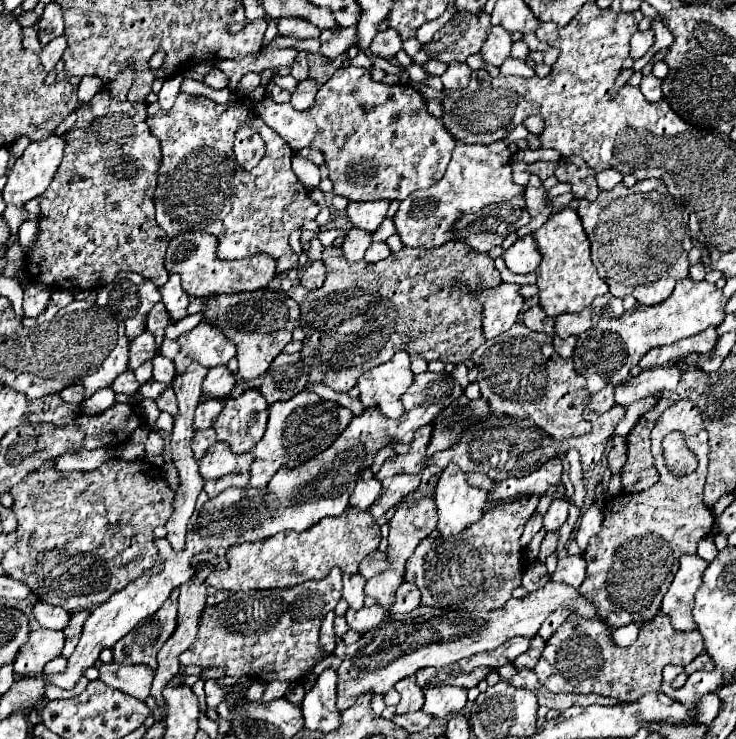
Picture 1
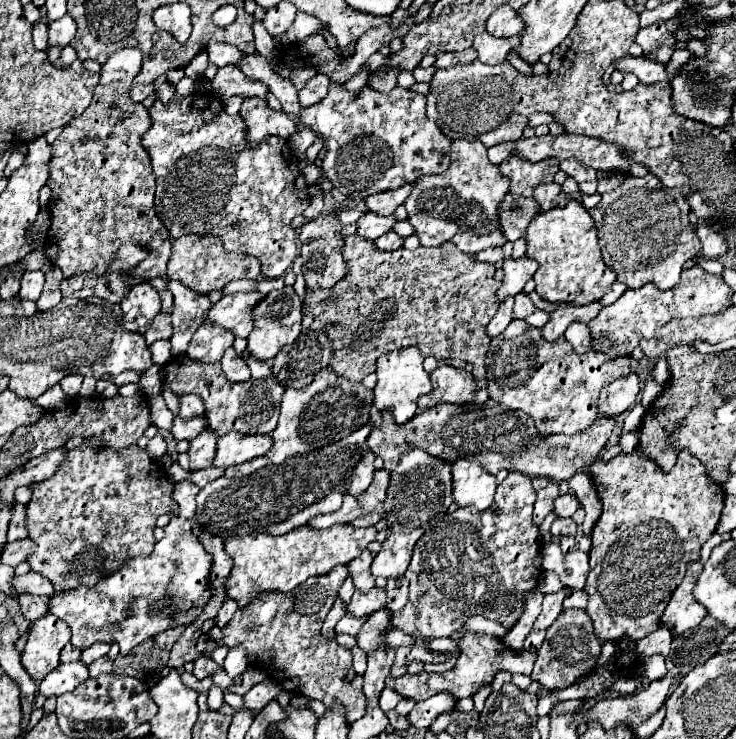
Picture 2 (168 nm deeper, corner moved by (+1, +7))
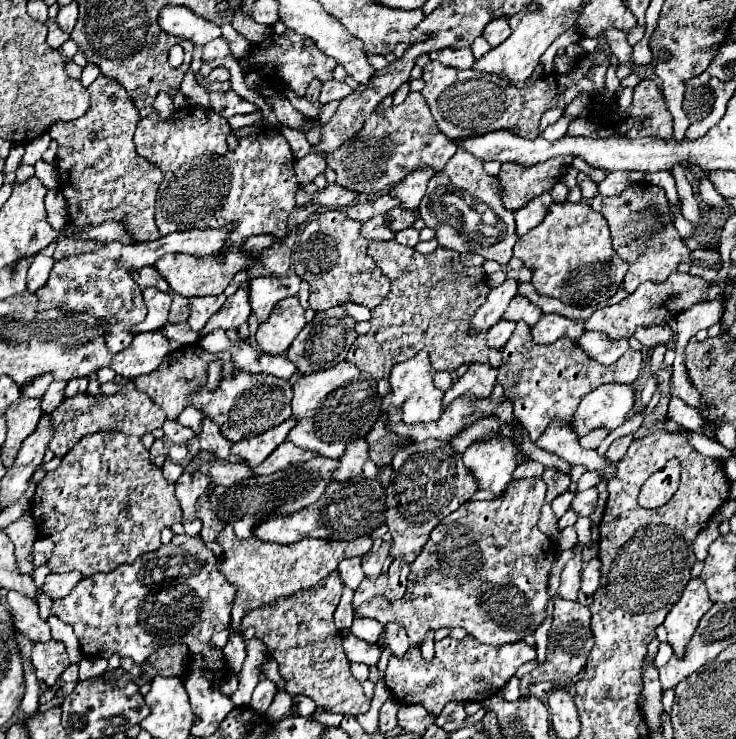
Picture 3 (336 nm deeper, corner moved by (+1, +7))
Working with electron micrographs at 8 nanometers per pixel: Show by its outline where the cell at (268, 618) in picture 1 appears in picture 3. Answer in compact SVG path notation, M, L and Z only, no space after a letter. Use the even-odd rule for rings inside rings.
M332 572L308 590L252 610L242 626L256 628L256 638L266 644L268 654L278 662L284 688L290 696L302 694L328 712L358 716L370 710L370 700L362 692L362 684L350 674L350 662L342 648L342 634L334 624L334 610L340 602L342 588L344 584L338 572Z

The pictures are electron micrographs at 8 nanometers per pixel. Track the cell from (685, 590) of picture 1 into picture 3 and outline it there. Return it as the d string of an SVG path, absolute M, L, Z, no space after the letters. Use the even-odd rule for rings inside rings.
M692 578L682 592L680 600L668 612L664 626L668 630L668 642L674 648L678 658L684 656L684 648L694 636L700 618L710 610L712 600L708 598L708 590L700 578Z

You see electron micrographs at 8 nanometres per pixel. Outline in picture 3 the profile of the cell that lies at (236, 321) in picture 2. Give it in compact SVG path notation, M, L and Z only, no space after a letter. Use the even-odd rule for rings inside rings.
M296 274L288 276L260 276L250 280L250 306L258 322L268 320L272 308L290 296L296 296L300 288L300 278Z

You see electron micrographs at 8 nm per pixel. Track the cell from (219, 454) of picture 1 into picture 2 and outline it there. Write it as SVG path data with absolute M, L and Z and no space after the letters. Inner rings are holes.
M230 432L222 438L218 438L216 458L214 458L212 466L228 468L234 464L248 462L252 458L264 456L268 452L270 444L272 444L270 436L244 436L240 432Z

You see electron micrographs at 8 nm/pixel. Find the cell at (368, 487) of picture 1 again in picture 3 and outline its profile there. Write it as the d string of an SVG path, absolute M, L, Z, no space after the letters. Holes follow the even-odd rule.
M364 438L350 442L338 460L340 460L340 464L334 470L334 480L344 482L344 480L360 476L362 464L368 460L368 442Z

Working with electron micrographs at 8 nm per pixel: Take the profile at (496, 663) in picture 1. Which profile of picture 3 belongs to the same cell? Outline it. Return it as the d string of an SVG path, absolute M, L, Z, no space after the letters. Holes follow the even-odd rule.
M578 552L574 558L568 560L568 564L566 564L564 572L562 572L562 584L558 588L558 594L562 598L576 600L576 594L578 594L578 588L580 588L582 568L584 568L584 562L582 562L582 554Z

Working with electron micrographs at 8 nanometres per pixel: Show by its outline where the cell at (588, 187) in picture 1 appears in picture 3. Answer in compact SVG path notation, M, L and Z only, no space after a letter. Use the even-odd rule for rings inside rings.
M584 172L578 174L578 186L580 186L580 190L582 190L582 196L588 198L588 200L598 194L598 184L592 182L592 180L588 178L588 174L584 174Z

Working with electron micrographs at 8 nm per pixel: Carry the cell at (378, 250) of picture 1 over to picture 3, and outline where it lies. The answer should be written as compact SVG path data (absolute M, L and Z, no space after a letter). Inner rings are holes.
M408 228L408 230L402 230L402 232L398 232L398 234L396 234L396 242L400 242L400 244L404 244L404 246L414 248L414 246L418 244L418 236L420 236L420 232L418 232L418 230Z

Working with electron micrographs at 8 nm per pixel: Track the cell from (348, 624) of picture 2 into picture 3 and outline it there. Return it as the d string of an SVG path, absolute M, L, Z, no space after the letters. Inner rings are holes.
M356 618L352 628L350 628L350 632L356 638L360 638L360 640L364 640L368 644L376 644L376 640L382 634L382 630L384 630L384 624L376 622L376 620L370 620L370 618Z

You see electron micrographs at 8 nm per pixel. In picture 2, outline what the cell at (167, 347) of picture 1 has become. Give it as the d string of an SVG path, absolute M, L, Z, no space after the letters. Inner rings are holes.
M178 280L168 282L168 290L174 294L172 308L172 356L186 352L192 334L206 320L206 312L210 310L208 296L202 296L190 288L178 284Z

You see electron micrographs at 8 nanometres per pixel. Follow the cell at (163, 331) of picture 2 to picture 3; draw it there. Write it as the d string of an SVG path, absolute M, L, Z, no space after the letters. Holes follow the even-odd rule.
M174 296L168 322L174 322L174 324L186 322L186 320L188 320L188 312L190 312L190 302L188 302L188 298L184 298L184 296Z

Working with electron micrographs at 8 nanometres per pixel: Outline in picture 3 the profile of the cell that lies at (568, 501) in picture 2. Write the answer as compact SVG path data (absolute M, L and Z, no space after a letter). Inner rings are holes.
M590 488L584 492L576 492L572 500L572 508L578 516L590 516L596 510L596 502L598 502L598 490Z

